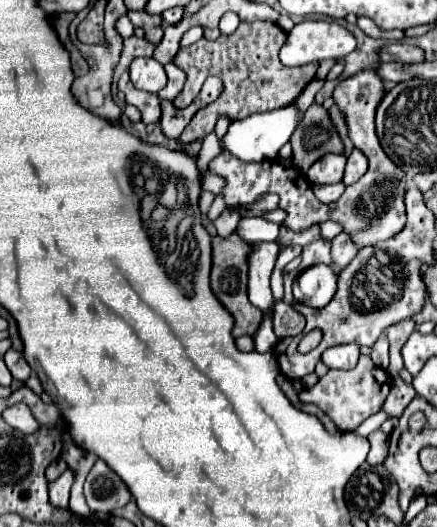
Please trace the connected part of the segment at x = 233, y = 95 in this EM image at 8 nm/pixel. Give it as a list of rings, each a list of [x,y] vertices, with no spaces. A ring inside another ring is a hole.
[[[255,21],[255,23],[239,23],[235,33],[221,35],[213,43],[207,39],[199,39],[197,43],[183,47],[173,59],[173,63],[187,73],[187,83],[183,91],[175,97],[173,105],[177,109],[185,109],[201,91],[203,81],[211,75],[217,75],[219,79],[223,79],[225,89],[217,101],[199,109],[193,115],[191,123],[179,137],[179,143],[189,145],[195,139],[203,139],[215,129],[217,119],[223,115],[229,117],[229,121],[239,121],[253,113],[291,105],[305,89],[305,85],[315,77],[317,63],[309,63],[303,67],[285,67],[279,61],[279,49],[283,47],[285,39],[287,39],[287,33],[279,25],[271,21]]]

